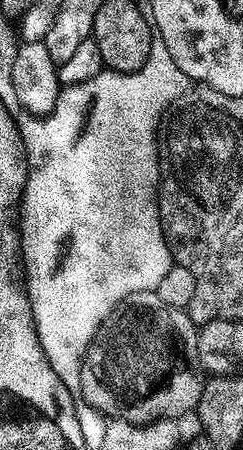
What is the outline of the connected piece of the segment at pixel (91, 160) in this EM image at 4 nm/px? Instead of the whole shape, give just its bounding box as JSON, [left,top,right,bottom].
[16,37,191,375]

